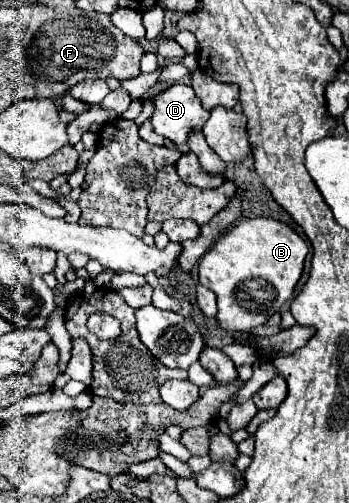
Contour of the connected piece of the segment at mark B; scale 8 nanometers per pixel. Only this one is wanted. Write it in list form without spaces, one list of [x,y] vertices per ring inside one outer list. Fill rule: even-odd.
[[[245,219],[217,239],[199,259],[199,281],[217,295],[217,321],[223,331],[245,333],[263,325],[293,295],[301,279],[307,243],[285,223],[275,219]]]

